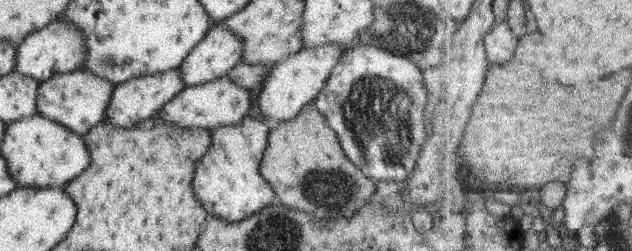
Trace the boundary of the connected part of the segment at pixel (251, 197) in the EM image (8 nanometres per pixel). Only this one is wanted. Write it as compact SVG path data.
M247 117L235 124L208 129L211 131L211 144L195 162L195 177L191 185L197 201L210 217L241 222L276 201L275 191L259 171L270 127L270 124Z

